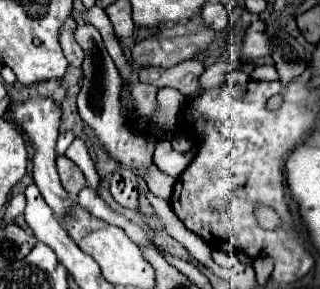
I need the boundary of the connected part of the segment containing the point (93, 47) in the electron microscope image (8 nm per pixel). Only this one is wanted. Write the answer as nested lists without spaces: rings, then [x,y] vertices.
[[[79,25],[77,31],[75,31],[75,39],[79,43],[79,47],[85,51],[85,57],[83,57],[83,81],[81,81],[81,91],[77,95],[77,109],[79,109],[79,115],[81,119],[97,133],[97,137],[101,139],[101,143],[105,145],[105,149],[109,151],[109,155],[123,167],[127,169],[147,169],[145,173],[145,181],[147,181],[147,187],[149,191],[155,195],[155,197],[161,197],[161,199],[169,199],[171,193],[173,193],[173,183],[175,179],[161,173],[155,163],[153,163],[153,151],[155,151],[155,145],[157,141],[151,141],[151,135],[143,135],[139,131],[133,131],[129,129],[125,117],[121,115],[121,103],[119,103],[119,93],[121,93],[121,77],[119,77],[119,71],[113,63],[113,59],[109,57],[105,45],[103,45],[103,39],[99,35],[99,31],[91,25]]]

